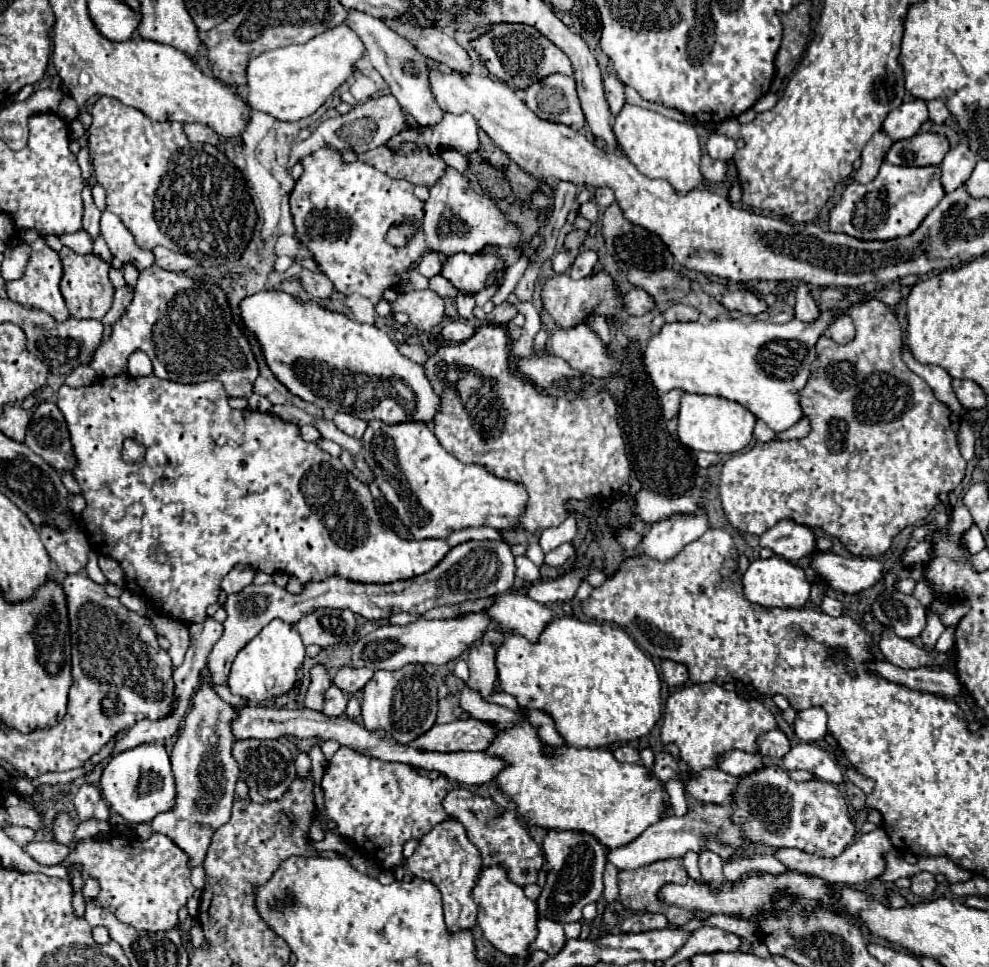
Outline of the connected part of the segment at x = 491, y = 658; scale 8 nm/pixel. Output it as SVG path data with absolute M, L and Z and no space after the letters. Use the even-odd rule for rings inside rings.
M480 642L470 648L466 662L470 668L468 686L476 688L482 696L490 696L498 682L496 648L490 642Z

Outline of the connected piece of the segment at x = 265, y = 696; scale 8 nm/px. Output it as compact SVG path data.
M272 620L268 626L262 628L262 632L256 638L252 638L238 652L228 676L228 688L232 690L232 694L244 696L254 704L272 700L274 696L286 694L294 686L296 672L302 666L302 662L304 662L304 644L296 628L282 620Z

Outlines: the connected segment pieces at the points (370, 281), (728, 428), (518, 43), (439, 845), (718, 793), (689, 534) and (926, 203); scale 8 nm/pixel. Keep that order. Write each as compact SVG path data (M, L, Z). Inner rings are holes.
M328 146L302 160L304 174L290 194L290 210L302 244L314 254L320 270L332 280L336 292L366 296L372 304L386 288L398 286L400 276L426 250L422 230L422 200L414 196L414 186L394 180L366 162L344 164L340 154ZM396 224L412 224L414 236L406 246L390 246L386 232Z
M684 394L678 412L678 438L684 446L696 452L718 452L718 454L734 454L746 448L752 440L754 430L754 414L740 406L738 402L704 396L704 394Z
M496 24L490 30L472 42L476 52L482 56L486 68L502 82L512 84L514 88L526 88L534 80L550 76L554 72L572 74L572 64L568 56L556 48L546 36L542 36L536 28L526 24Z
M458 820L436 824L426 836L422 836L418 848L408 858L406 866L414 876L432 882L440 890L444 900L444 920L450 932L472 930L476 926L478 908L476 908L476 902L472 900L470 890L474 890L474 882L482 872L482 858L478 848L470 844L464 826Z
M702 770L696 778L686 778L682 782L686 792L702 802L732 804L734 790L738 790L740 780L742 778L726 774L722 770Z
M700 508L694 516L670 516L654 524L638 548L638 554L650 556L658 562L668 562L684 550L690 542L698 540L708 528L706 510Z
M884 162L878 176L868 184L852 182L846 186L842 200L830 210L830 232L850 234L862 240L890 240L912 234L928 212L942 200L944 188L940 184L940 168L906 168Z

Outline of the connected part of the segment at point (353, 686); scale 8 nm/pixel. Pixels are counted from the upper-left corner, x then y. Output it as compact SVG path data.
M344 666L338 670L336 678L334 678L334 684L346 692L346 694L356 694L360 692L374 676L374 670L370 668L350 668L350 666Z

